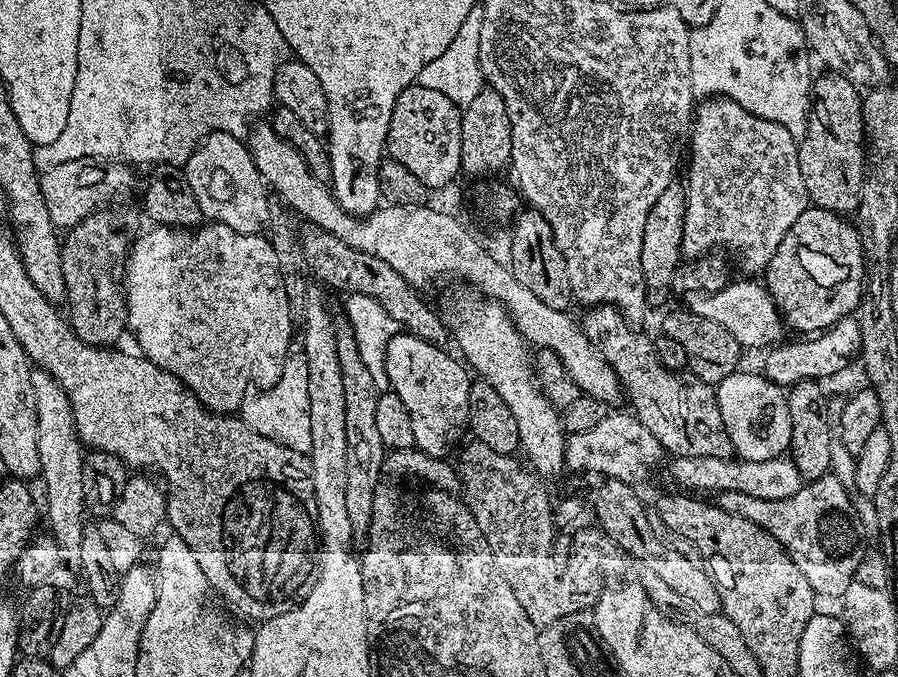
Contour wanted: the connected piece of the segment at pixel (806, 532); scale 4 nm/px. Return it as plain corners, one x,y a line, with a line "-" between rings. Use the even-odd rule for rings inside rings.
829,470
822,478
805,483
804,487
798,490
798,494
790,494
790,498
767,500
766,498
750,498
746,494
738,494
737,492
722,492
715,497
714,503
730,514
738,514
742,518
762,526
762,530
766,530
772,535
788,551
794,566
798,566
798,570
802,570
802,574
806,574
806,582
810,582
810,586
816,592
817,597
828,596
832,598
836,596
836,598
840,598
843,597
846,587
853,580
850,572
853,572
852,568
855,568
854,560
856,558
842,558
842,560
836,558
836,552
830,552
830,550
834,550
834,546
838,546
838,544
828,544
828,540
822,540
828,536
824,536
822,532
826,532
826,530
820,530
820,526
818,526
824,522
824,514
828,510
846,508
844,495
849,491
843,483
836,484
836,481
838,481
838,477

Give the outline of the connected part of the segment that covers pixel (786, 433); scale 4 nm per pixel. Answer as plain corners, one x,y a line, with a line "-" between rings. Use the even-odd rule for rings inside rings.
759,371
731,372
721,384
715,385
718,410
739,459
762,462
766,458
785,455
790,449
790,410
788,397
781,385
770,382

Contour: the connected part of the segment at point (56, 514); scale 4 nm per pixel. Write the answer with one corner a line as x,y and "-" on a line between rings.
33,370
30,386
34,390
34,414
38,430
38,458
40,459
39,479
44,480
44,500
48,503
48,524
59,555
72,570
79,569
82,554
78,546
86,523
84,495
82,494
82,466
85,453
82,451
80,436
76,432
74,414
66,390
54,382
49,372

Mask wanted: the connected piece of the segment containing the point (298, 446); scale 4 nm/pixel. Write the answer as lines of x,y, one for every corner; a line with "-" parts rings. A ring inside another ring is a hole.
303,354
289,355
282,370
282,378
278,378
274,387
257,391
255,395
244,401
242,419
251,428
258,430
258,434
262,434
282,446
290,446
290,450
310,453
308,359

